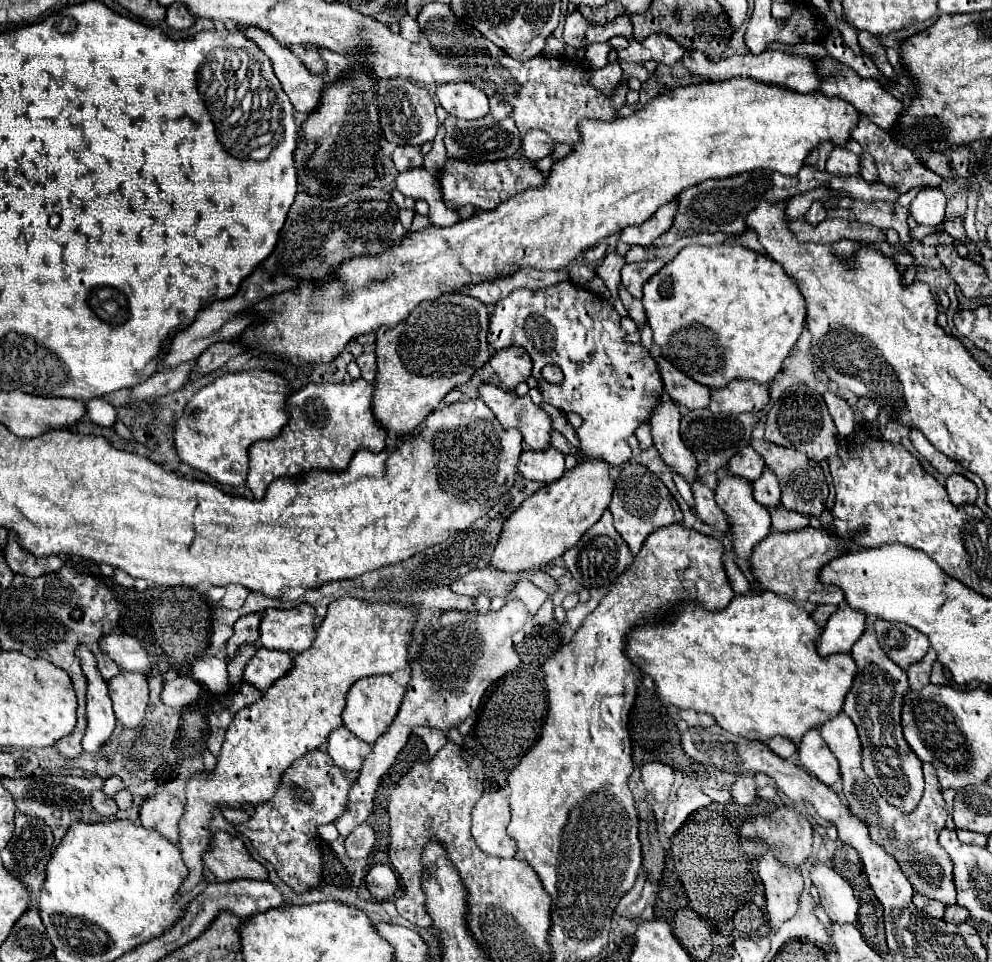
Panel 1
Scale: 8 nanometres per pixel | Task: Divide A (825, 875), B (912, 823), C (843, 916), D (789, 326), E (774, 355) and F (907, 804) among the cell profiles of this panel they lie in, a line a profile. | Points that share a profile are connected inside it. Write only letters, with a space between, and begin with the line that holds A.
A C
B
D E
F

